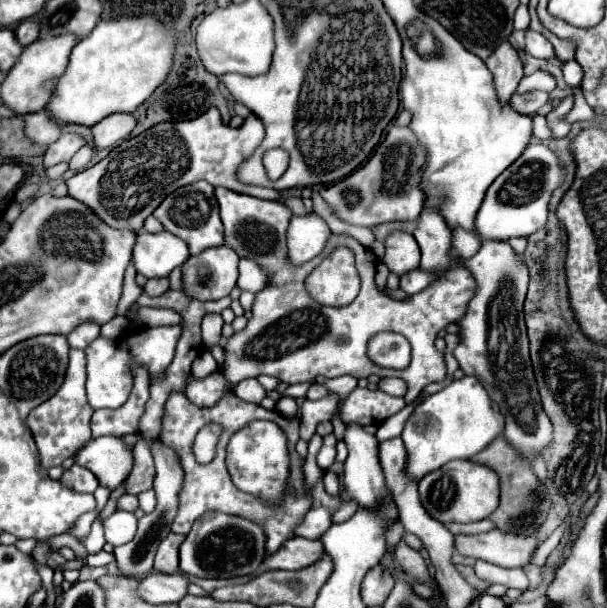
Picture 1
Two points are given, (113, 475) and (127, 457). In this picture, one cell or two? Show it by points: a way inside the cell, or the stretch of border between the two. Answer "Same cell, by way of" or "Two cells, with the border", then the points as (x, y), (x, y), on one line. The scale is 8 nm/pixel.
Same cell, by way of (121, 467)

